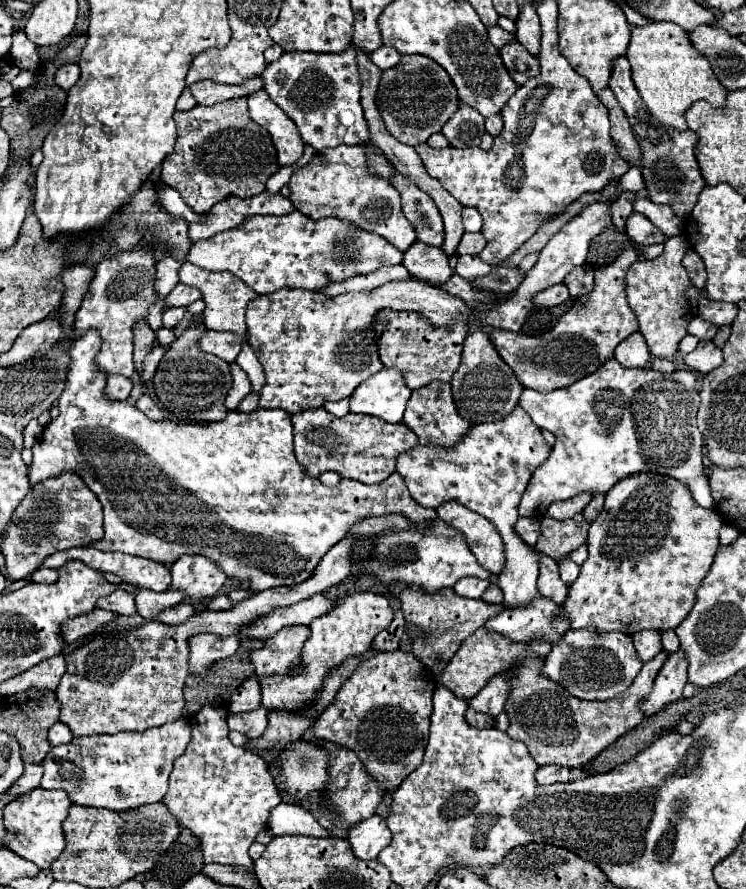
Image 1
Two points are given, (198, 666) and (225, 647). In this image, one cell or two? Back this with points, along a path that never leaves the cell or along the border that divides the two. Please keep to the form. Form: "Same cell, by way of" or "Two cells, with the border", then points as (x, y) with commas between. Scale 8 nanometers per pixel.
Same cell, by way of (198, 664), (220, 654)

